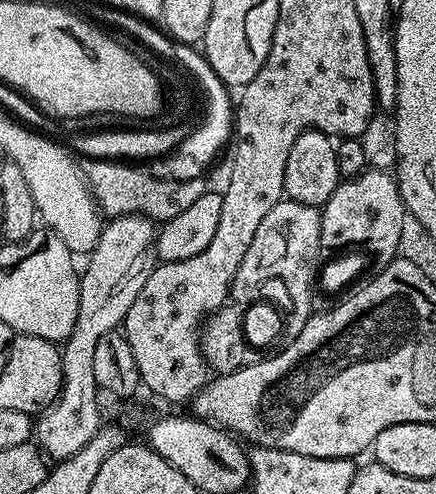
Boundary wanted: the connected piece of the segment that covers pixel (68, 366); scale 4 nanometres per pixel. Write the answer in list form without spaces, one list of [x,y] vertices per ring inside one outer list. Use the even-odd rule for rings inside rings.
[[[122,214],[120,218],[106,221],[88,258],[89,263],[79,274],[81,287],[77,323],[71,336],[60,347],[61,395],[35,422],[36,445],[53,460],[75,456],[75,452],[87,445],[103,424],[94,375],[95,347],[103,336],[116,331],[124,323],[127,312],[131,312],[131,304],[135,304],[135,296],[139,296],[143,284],[147,284],[147,276],[155,265],[154,223],[139,214]]]

